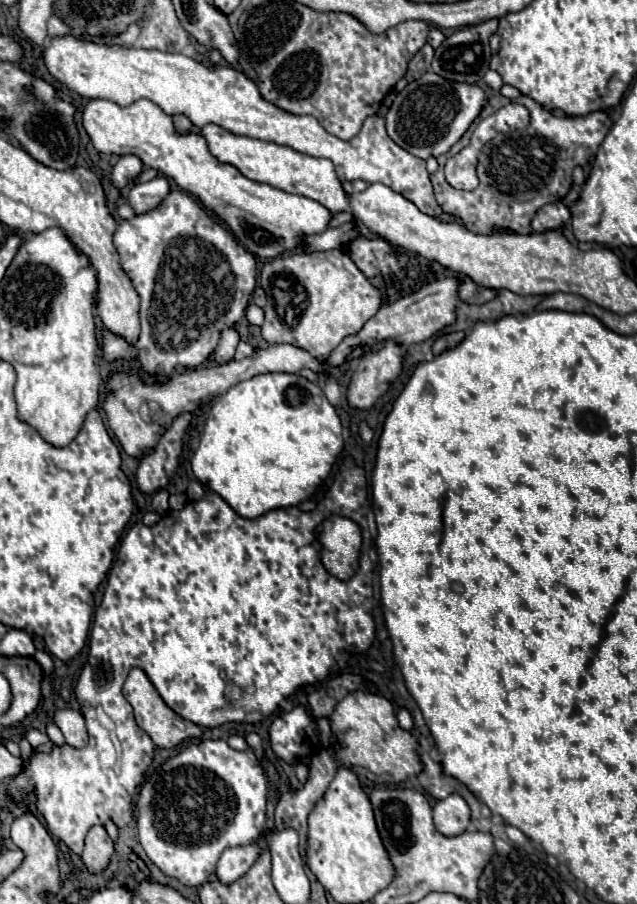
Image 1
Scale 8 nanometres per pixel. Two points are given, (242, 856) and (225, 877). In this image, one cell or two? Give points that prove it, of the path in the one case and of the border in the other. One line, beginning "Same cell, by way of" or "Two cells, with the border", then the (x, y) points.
Same cell, by way of (230, 874)

